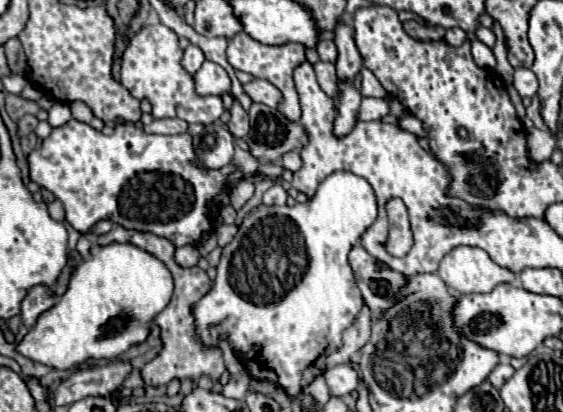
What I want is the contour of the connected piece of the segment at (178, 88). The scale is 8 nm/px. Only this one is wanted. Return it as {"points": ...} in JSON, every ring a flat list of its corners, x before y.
{"points":[[162,23,142,27,134,37,128,39,124,55,122,55,122,69,120,69,120,83,130,91,132,97,138,101,148,99,152,105,152,117,178,117,188,123,214,123,220,119,224,107,222,97,218,95,198,95,194,89,194,77,182,67,184,51,178,45,178,35]]}

